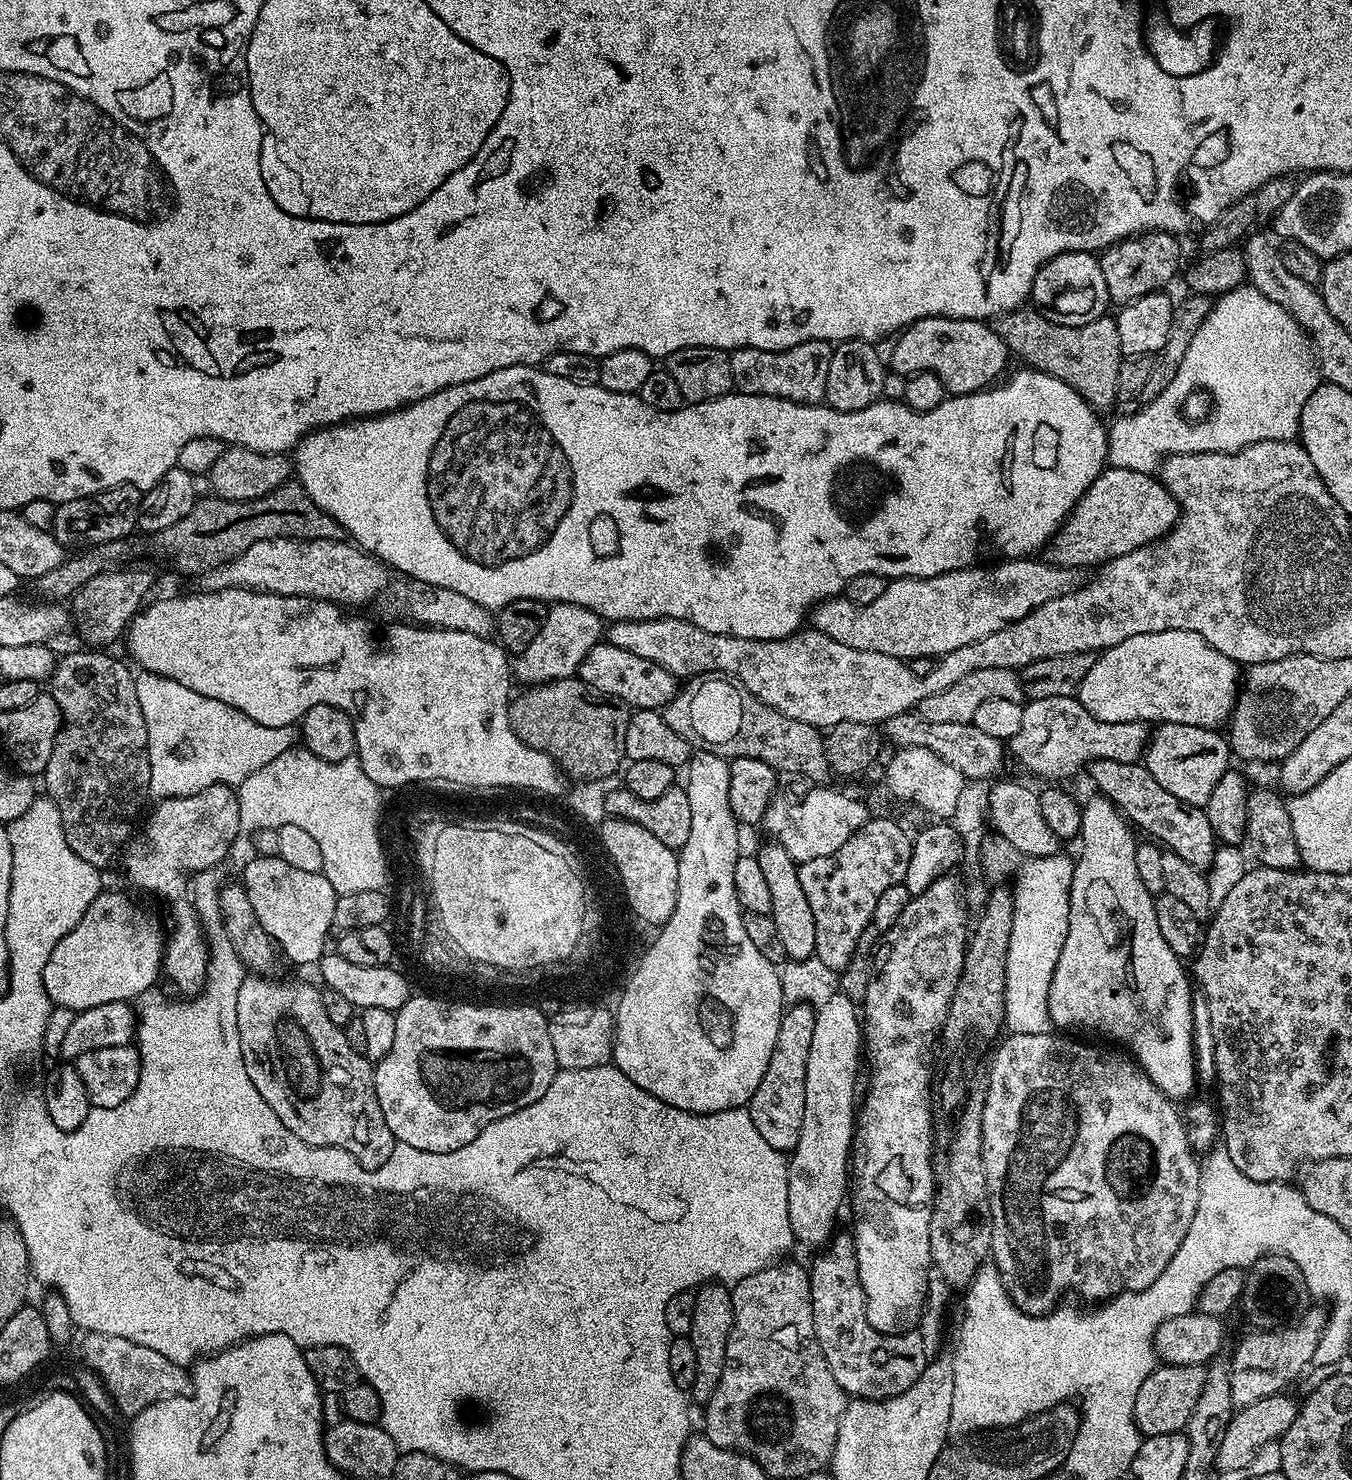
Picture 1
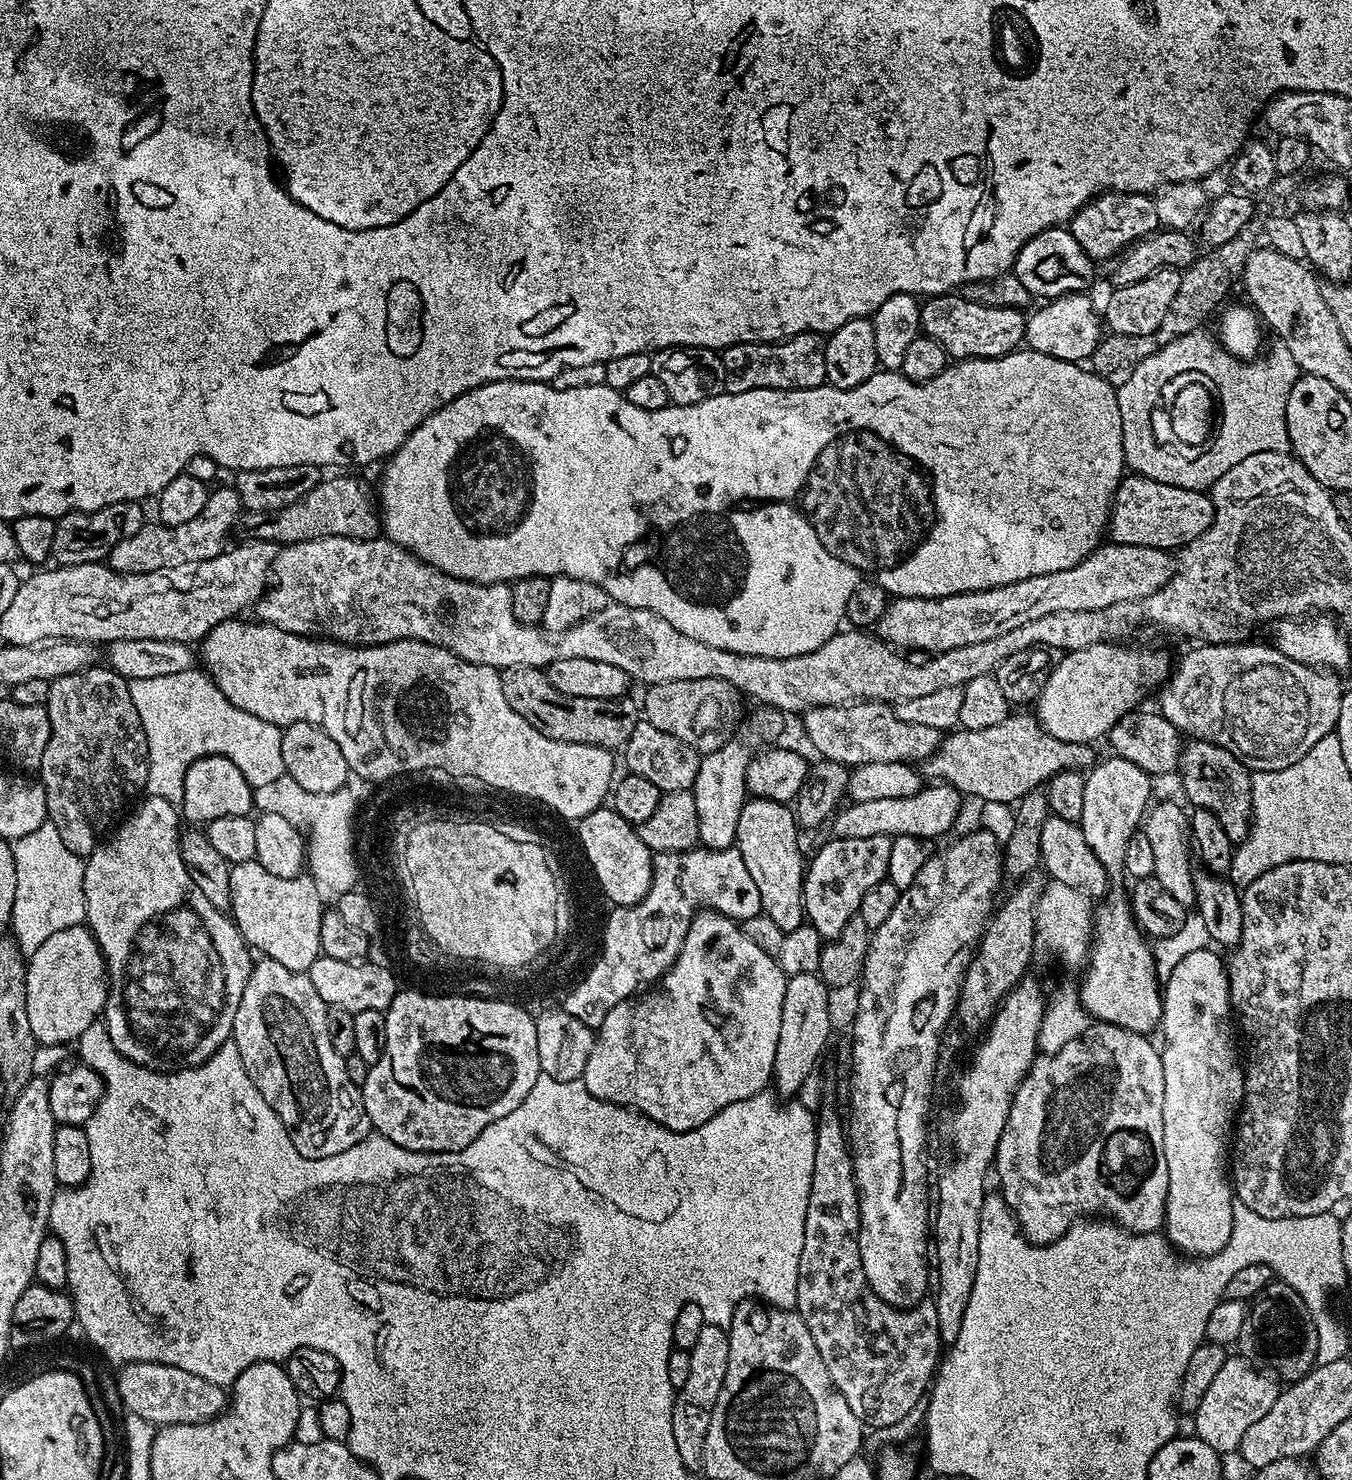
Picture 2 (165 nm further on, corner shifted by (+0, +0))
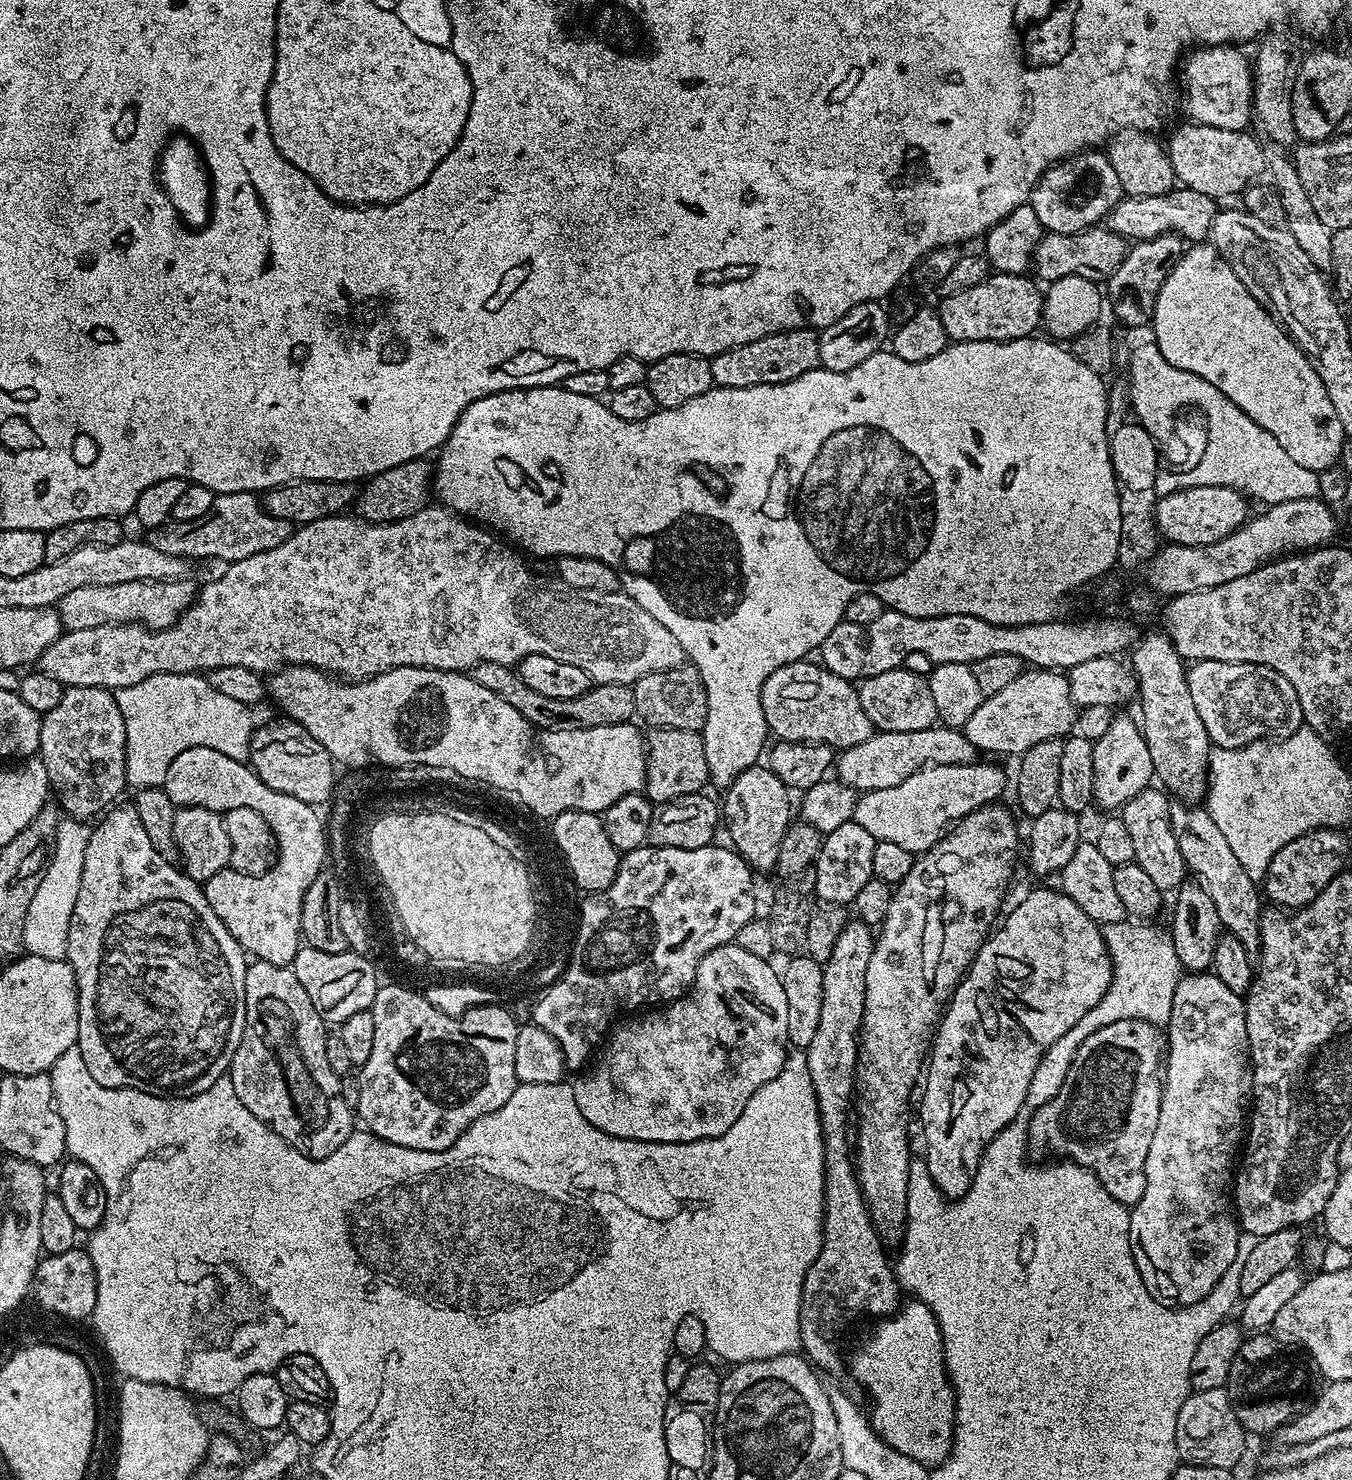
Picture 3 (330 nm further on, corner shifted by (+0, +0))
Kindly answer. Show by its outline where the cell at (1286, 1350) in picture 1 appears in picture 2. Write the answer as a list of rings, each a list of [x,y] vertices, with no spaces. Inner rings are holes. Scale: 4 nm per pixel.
[[[1243,1358],[1235,1359],[1225,1359],[1222,1370],[1218,1370],[1206,1394],[1202,1394],[1202,1402],[1198,1402],[1194,1413],[1194,1435],[1221,1454],[1235,1453],[1239,1449],[1242,1434],[1246,1434],[1246,1430],[1250,1430],[1250,1426],[1270,1410],[1270,1406],[1274,1406],[1282,1391],[1281,1385],[1269,1373],[1252,1367]]]

